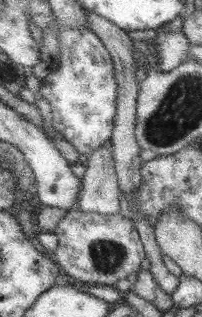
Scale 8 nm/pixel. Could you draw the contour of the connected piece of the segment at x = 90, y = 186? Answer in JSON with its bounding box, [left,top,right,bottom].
[75,147,121,214]

